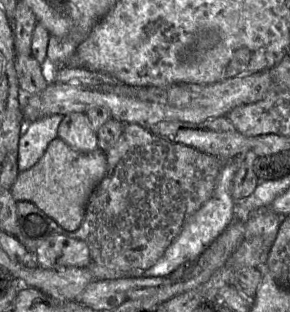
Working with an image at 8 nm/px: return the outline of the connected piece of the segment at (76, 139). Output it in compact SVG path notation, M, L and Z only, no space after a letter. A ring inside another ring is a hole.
M84 113L64 115L57 133L57 138L77 151L89 153L99 148L97 134Z

